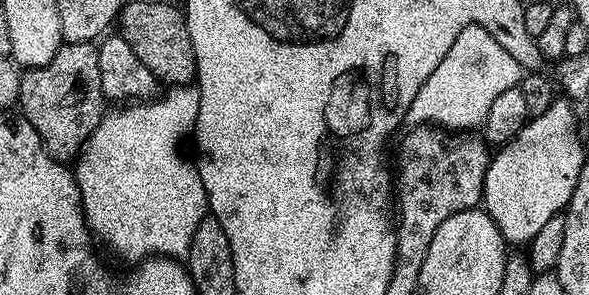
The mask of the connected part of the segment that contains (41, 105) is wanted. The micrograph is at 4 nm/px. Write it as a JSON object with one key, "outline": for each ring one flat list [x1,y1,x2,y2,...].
{"outline":[[68,42,58,49,56,56,52,56,48,64,31,66,23,73,17,105,22,106,21,117,27,118,32,128,36,128,40,140,46,146,46,151,59,162,66,164,77,159,78,151,86,143,88,136,98,127,98,122,104,113,102,102,104,103,104,95,100,84,97,45,94,42]]}

